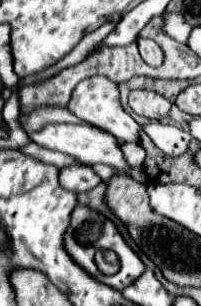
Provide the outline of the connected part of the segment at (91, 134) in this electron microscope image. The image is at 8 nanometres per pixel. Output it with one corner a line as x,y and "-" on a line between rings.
61,123
61,125
45,125
41,131
29,135
31,141
47,147
47,149
55,149
55,151
61,151
65,155
71,155
75,159
79,159
81,163
85,165
95,165
95,163
105,163
105,165
111,165
111,167
117,167
117,169
123,169
127,171
133,179
137,181
143,181
143,183
149,183
145,173
139,173
137,169
131,169
127,165
127,161
123,159
123,153
119,149
119,143
117,143
117,137
111,135
109,131
105,129
99,129
95,125
71,125
71,123

